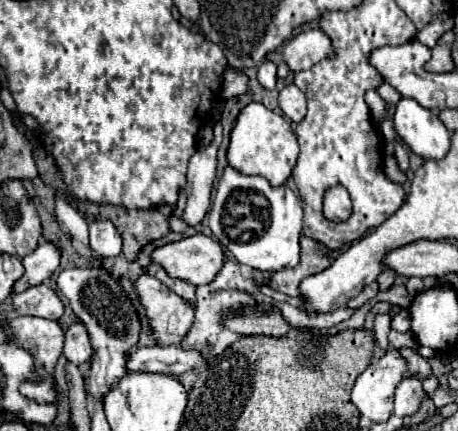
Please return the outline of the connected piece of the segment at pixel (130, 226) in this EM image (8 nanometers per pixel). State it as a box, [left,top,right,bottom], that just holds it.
[97,204,169,260]

